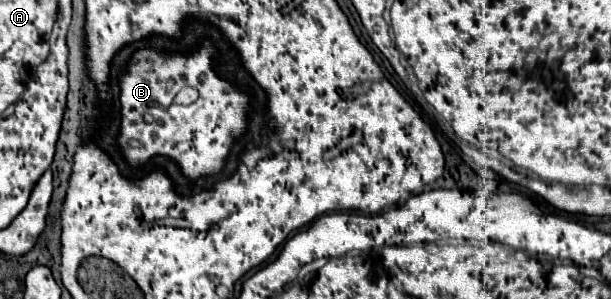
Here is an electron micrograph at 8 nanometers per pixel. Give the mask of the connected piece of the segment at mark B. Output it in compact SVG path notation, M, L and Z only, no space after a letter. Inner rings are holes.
M203 42L203 46L189 56L169 54L157 48L139 50L135 54L131 68L119 80L119 146L131 166L137 166L137 162L145 164L155 154L163 154L175 158L175 162L181 166L181 172L191 180L221 172L233 138L241 136L247 128L251 98L245 90L235 88L231 82L213 72L213 56L215 48L211 42ZM185 86L197 88L199 98L189 106L175 104L177 92Z

